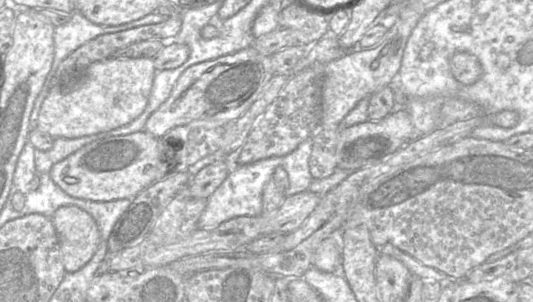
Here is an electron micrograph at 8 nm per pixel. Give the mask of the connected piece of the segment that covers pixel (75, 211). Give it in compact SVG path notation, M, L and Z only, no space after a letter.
M75 205L62 206L51 218L60 242L61 261L67 273L85 266L100 244L94 218Z

